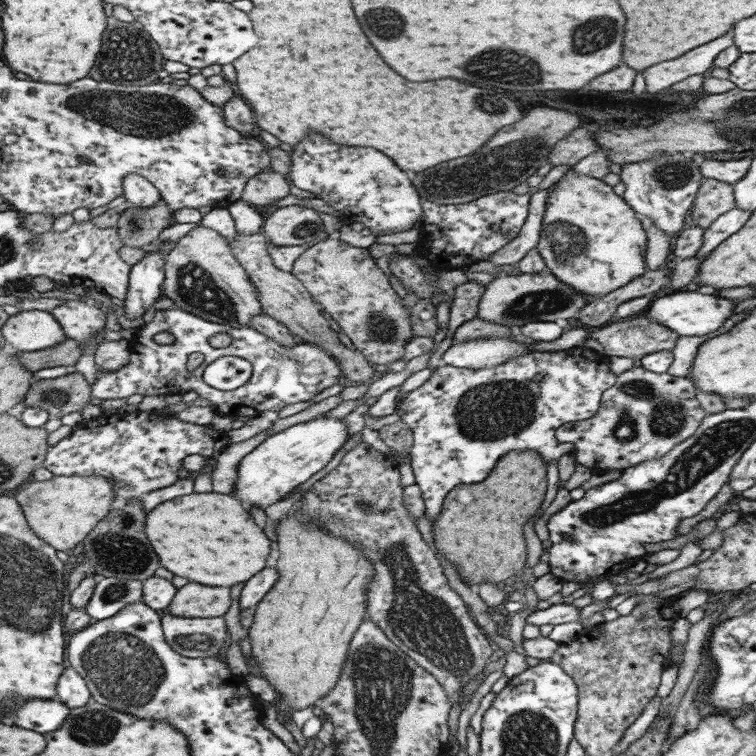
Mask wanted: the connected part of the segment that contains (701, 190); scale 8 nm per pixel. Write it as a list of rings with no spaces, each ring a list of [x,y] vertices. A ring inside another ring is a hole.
[[[713,178],[702,179],[687,212],[689,224],[704,230],[715,218],[734,206],[732,185]]]

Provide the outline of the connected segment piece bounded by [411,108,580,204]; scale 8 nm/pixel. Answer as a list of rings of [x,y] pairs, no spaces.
[[[533,108],[518,122],[503,126],[503,130],[491,136],[491,142],[487,142],[479,152],[415,172],[411,184],[421,201],[435,204],[463,204],[479,196],[511,190],[545,165],[553,144],[578,128],[579,122],[575,114],[563,110]]]

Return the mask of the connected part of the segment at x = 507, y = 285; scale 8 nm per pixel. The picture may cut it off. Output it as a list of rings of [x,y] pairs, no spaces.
[[[547,270],[535,272],[535,274],[516,272],[495,277],[485,285],[485,291],[481,293],[481,298],[477,303],[475,317],[485,322],[499,324],[499,326],[507,326],[514,332],[518,332],[523,324],[539,320],[565,323],[567,318],[577,316],[589,300],[587,296],[581,296],[579,292],[575,292],[571,286],[559,282]]]

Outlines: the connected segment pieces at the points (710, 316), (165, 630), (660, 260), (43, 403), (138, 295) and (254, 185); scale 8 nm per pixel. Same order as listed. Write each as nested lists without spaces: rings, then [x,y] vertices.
[[[676,291],[656,298],[649,308],[643,312],[649,319],[671,329],[679,336],[705,336],[721,328],[721,324],[730,316],[735,308],[736,300],[729,300],[710,291]]]
[[[165,614],[160,618],[160,626],[165,643],[173,652],[189,658],[221,658],[230,646],[230,634],[226,630],[222,616],[217,618],[178,618]]]
[[[645,216],[639,217],[646,235],[643,263],[645,263],[645,270],[652,271],[667,264],[671,257],[673,237],[667,237],[664,233],[657,231]]]
[[[75,372],[52,379],[33,382],[33,384],[30,384],[28,387],[21,402],[24,403],[24,408],[35,407],[47,412],[49,417],[60,419],[61,416],[65,416],[65,414],[69,414],[69,412],[81,410],[81,408],[89,402],[89,396],[90,386],[87,385],[81,373]]]
[[[163,250],[145,253],[135,265],[130,267],[127,280],[127,294],[122,309],[127,319],[145,317],[147,310],[161,295],[161,283],[164,277]]]
[[[275,171],[259,172],[245,181],[240,199],[251,206],[263,206],[289,195],[291,189],[287,176]]]

